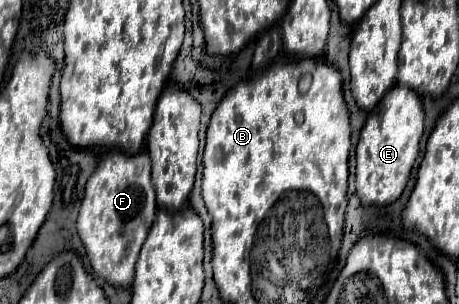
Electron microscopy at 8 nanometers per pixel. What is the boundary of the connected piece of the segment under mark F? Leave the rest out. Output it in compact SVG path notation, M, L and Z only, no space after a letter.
M108 152L88 180L86 194L78 212L76 230L86 248L94 274L100 274L112 286L130 288L134 282L134 266L140 248L156 216L156 194L152 190L148 154L128 156L124 152Z

